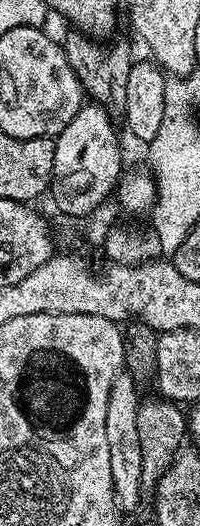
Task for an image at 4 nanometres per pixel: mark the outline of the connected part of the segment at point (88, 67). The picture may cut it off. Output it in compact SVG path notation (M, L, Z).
M76 28L68 32L70 34L63 38L63 49L67 56L67 64L71 64L82 91L88 97L90 94L93 97L90 99L96 105L102 106L110 118L124 119L127 108L127 79L131 77L131 68L135 61L132 48L121 38L109 42L110 40L90 38L88 34L83 34Z

